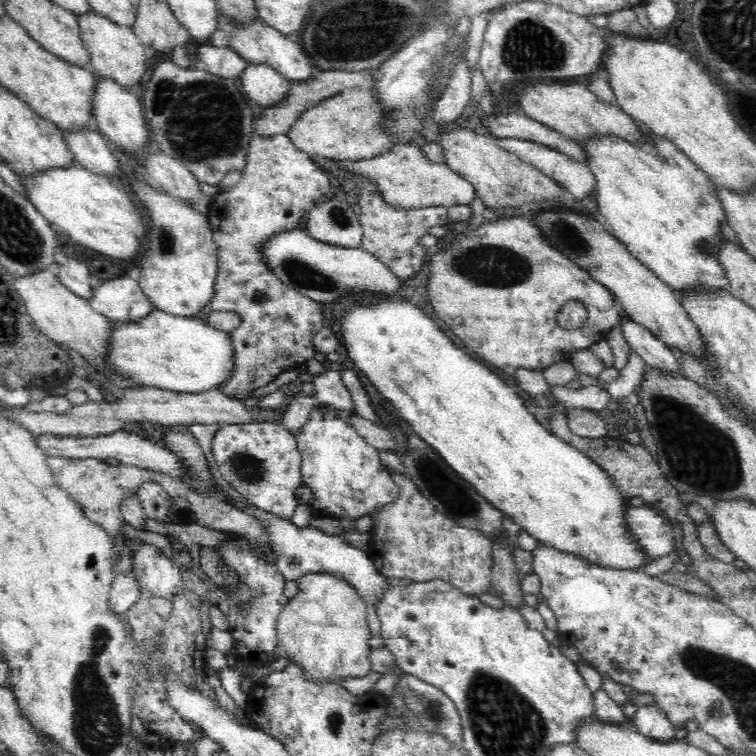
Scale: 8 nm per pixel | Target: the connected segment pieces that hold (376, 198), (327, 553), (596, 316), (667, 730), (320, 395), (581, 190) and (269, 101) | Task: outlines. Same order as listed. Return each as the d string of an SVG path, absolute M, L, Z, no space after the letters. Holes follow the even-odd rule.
M375 183L366 184L359 194L361 214L360 224L363 230L361 248L373 254L383 262L400 280L414 276L422 268L426 258L426 247L419 243L423 234L428 234L432 226L448 224L447 208L428 206L428 208L396 208L384 202L381 191Z
M242 502L242 504L247 506L245 513L258 519L266 529L260 543L270 544L272 553L276 557L275 566L285 579L298 582L301 576L309 572L326 572L347 580L353 588L358 590L358 593L367 603L367 621L371 636L380 636L382 634L381 622L375 604L378 604L380 596L390 588L390 585L388 584L388 576L376 569L374 561L370 559L367 552L353 548L342 538L327 536L324 532L313 528L313 526L307 525L306 528L298 528L291 519L285 520L276 514L260 510L260 508L256 508L248 502Z
M500 218L494 222L483 222L476 230L463 230L456 234L454 238L443 248L440 248L430 260L430 274L428 276L428 296L432 298L432 306L436 310L436 314L450 326L450 330L466 344L465 352L478 356L482 362L494 364L498 368L506 368L513 366L514 368L527 368L532 370L543 370L552 366L560 360L566 361L571 354L578 349L585 349L598 343L606 338L611 328L618 325L620 320L619 307L613 294L599 282L596 282L589 272L582 270L577 264L568 260L559 250L556 250L542 235L539 228L536 228L530 220L524 218ZM568 300L578 300L585 304L587 308L587 319L583 326L578 329L563 329L556 321L556 314L560 312L560 308L568 302Z
M650 704L638 706L632 720L640 733L652 737L658 741L671 741L676 734L676 727L670 717L660 707Z
M325 370L314 375L313 384L315 395L308 397L313 407L327 404L337 410L350 411L355 407L351 392L346 388L340 370Z
M497 137L500 148L541 170L580 201L596 188L596 177L584 162L571 159L556 149L531 140Z
M248 63L238 80L244 95L263 108L282 102L292 84L288 78L266 64Z

